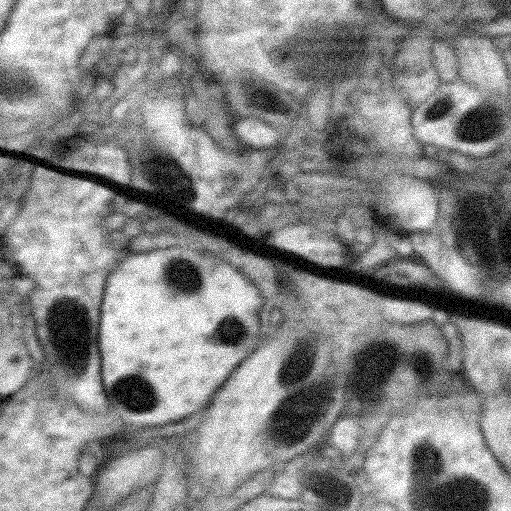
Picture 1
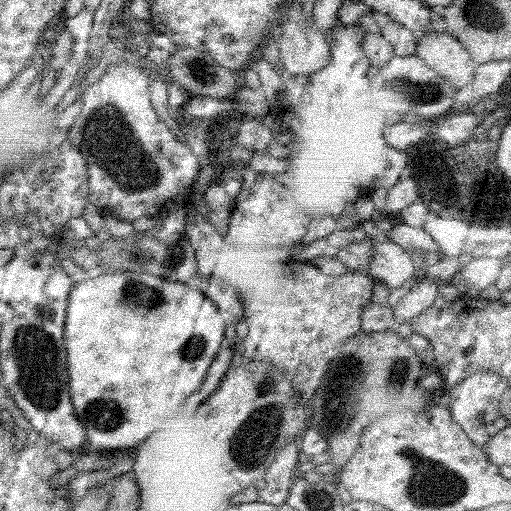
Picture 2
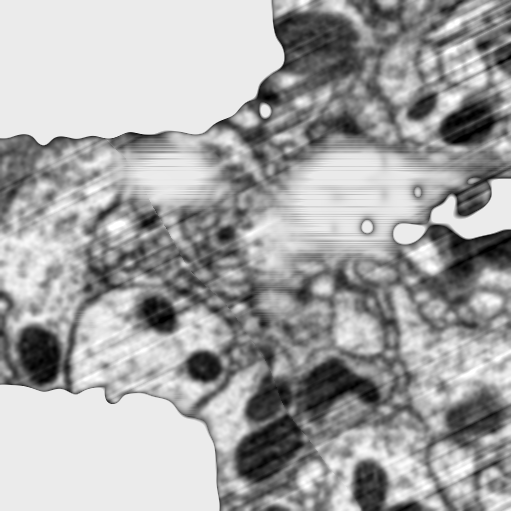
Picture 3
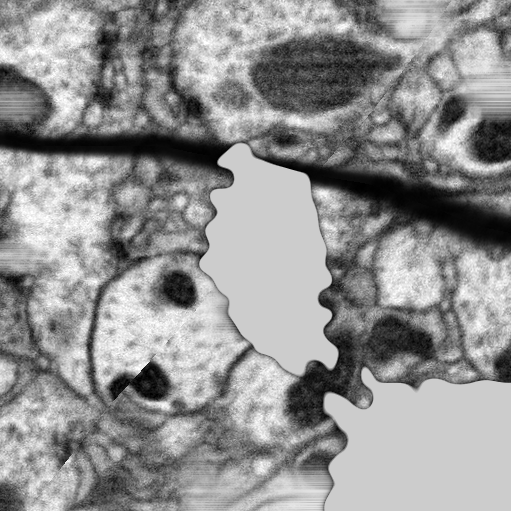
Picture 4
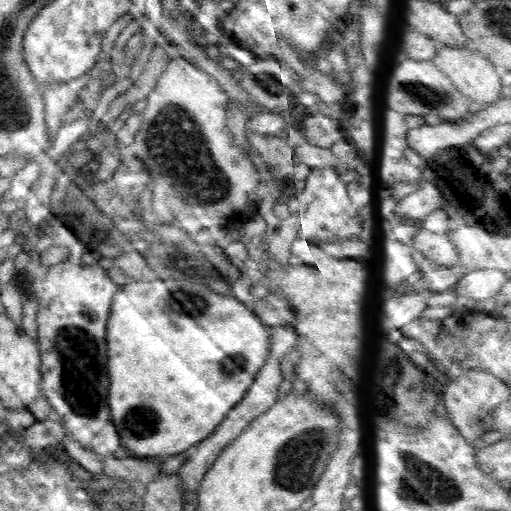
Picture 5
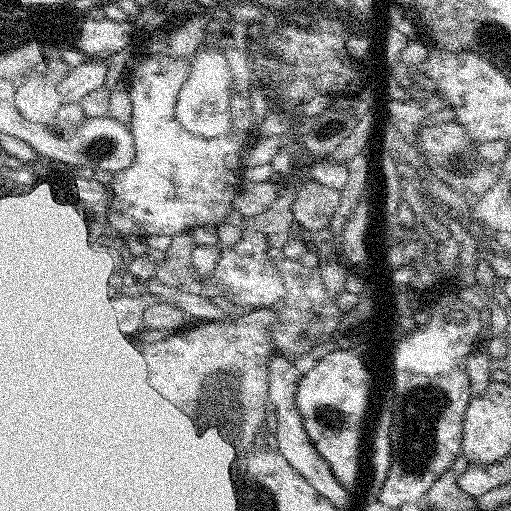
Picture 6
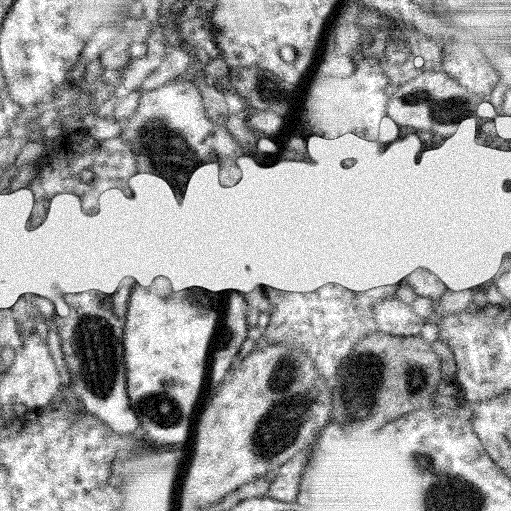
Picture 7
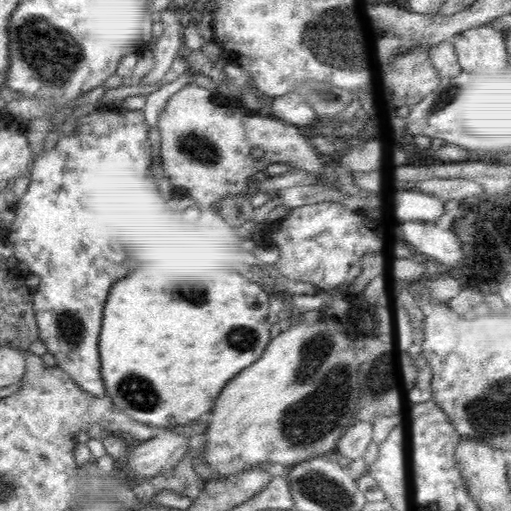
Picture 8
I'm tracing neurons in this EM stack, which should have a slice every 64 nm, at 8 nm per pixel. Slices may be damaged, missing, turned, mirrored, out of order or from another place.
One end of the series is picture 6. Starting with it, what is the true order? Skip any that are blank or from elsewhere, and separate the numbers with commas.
6, 5, 2, 7, 1, 3, 8, 4

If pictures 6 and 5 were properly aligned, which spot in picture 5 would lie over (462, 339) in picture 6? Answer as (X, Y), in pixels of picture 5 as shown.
(47, 276)

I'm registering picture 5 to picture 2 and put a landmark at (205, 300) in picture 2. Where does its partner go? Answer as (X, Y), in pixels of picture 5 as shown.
(255, 314)

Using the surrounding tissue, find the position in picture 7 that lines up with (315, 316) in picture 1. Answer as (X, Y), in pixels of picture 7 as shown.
(299, 318)

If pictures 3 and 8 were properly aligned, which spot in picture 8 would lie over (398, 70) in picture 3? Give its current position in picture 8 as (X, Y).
(414, 66)

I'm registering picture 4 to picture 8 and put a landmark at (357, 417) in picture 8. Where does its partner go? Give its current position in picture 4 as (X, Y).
(357, 394)

